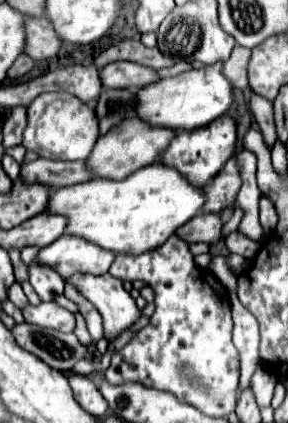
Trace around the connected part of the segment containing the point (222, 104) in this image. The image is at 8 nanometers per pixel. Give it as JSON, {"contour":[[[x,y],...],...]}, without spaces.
{"contour":[[[224,61],[206,65],[204,69],[192,69],[178,77],[162,79],[140,89],[136,115],[152,125],[170,125],[174,129],[198,129],[208,125],[216,117],[230,111],[234,105],[234,83],[222,71]]]}

